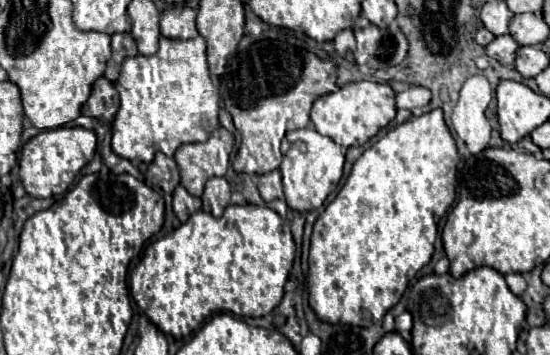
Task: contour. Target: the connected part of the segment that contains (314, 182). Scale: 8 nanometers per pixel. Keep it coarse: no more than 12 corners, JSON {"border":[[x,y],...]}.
{"border":[[310,125],[282,139],[288,207],[318,209],[344,151]]}

